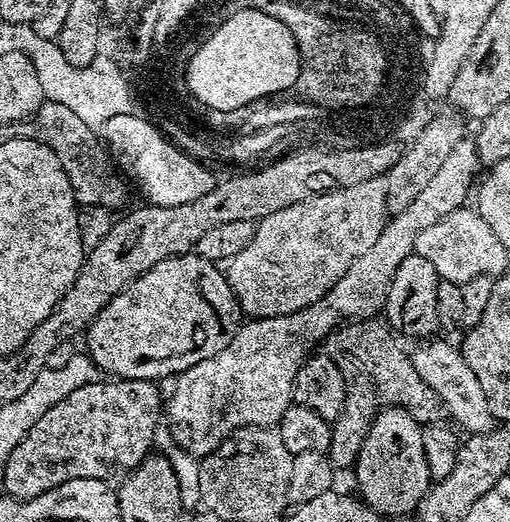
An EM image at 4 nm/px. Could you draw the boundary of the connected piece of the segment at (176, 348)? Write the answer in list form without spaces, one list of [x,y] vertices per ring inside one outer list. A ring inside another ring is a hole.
[[[202,250],[168,256],[131,281],[95,317],[88,329],[91,342],[114,360],[127,360],[130,364],[137,360],[182,360],[183,369],[224,350],[244,323],[242,304],[221,262],[210,252],[198,251]]]

